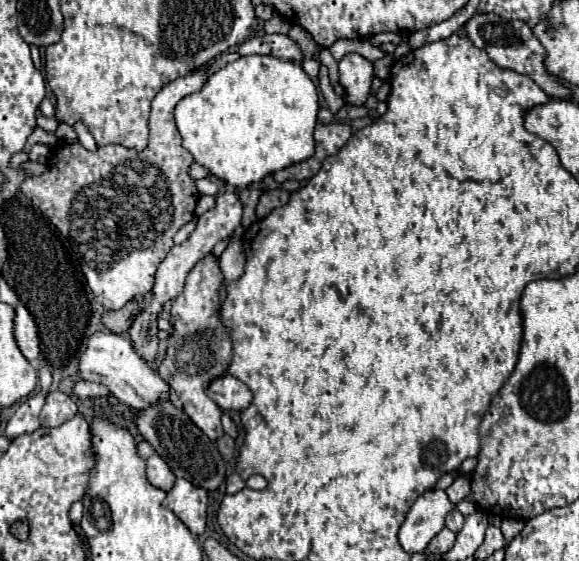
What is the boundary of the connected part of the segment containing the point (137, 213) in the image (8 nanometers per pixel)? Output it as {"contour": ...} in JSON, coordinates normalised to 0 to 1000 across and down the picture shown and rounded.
{"contour":[[[339,125],[318,139],[304,139],[269,168],[269,175],[263,178],[259,253],[245,271],[221,267],[214,260],[180,260],[166,271],[152,271],[149,264],[142,264],[138,253],[100,253],[86,271],[83,303],[69,314],[52,314],[38,328],[38,346],[52,353],[52,360],[79,389],[86,389],[104,417],[121,431],[149,492],[149,503],[162,520],[162,531],[183,553],[207,553],[221,535],[263,520],[266,488],[273,481],[273,471],[301,439],[301,417],[339,385],[339,360],[345,353],[345,342],[339,335],[339,321],[325,310],[335,282],[325,267],[314,264],[314,246],[301,221],[301,193],[318,171],[345,160],[356,143],[359,135],[352,132],[352,125]]]}

